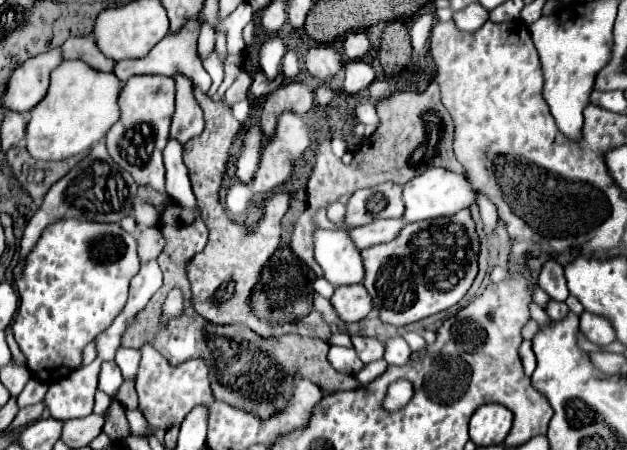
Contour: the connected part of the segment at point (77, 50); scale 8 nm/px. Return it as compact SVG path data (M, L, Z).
M90 36L68 38L62 44L62 48L64 48L64 60L78 58L78 60L84 60L88 66L94 66L100 72L112 72L114 70L116 60L106 58L102 54L102 50L98 50L98 46L94 46L94 40Z

